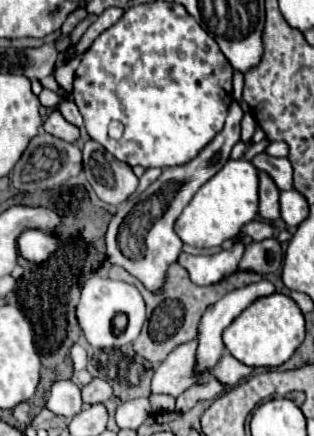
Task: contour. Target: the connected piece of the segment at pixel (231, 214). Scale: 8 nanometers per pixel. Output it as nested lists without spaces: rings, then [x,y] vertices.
[[[230,159],[210,181],[206,181],[192,201],[184,207],[176,219],[176,235],[198,249],[218,247],[226,239],[234,237],[246,223],[258,215],[258,169],[246,159]]]

